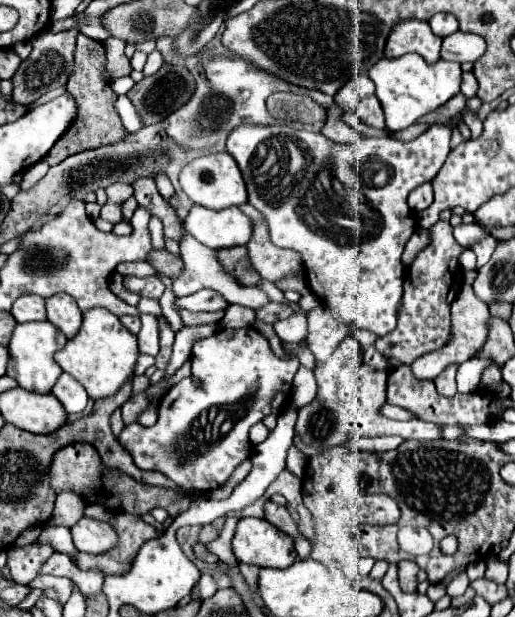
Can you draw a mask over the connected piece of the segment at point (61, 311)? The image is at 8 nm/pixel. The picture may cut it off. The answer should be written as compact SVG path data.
M55 294L47 298L47 320L55 324L67 338L73 338L83 322L83 314L69 294Z

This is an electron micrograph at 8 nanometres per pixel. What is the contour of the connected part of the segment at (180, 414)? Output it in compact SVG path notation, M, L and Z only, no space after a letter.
M221 328L211 338L199 340L193 346L191 354L191 378L201 380L201 390L193 386L191 378L183 378L179 384L169 388L169 392L159 402L159 420L145 428L139 422L129 424L119 434L119 442L133 456L133 462L141 470L159 470L171 478L177 486L205 492L215 490L227 482L239 462L251 456L253 444L249 440L249 430L253 424L261 422L263 416L273 412L283 412L285 402L289 404L291 382L299 368L299 360L289 356L287 360L279 358L269 342L253 328Z

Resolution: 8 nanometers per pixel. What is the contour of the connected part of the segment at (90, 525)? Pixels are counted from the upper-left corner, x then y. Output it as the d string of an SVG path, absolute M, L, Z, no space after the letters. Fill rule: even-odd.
M83 516L71 528L71 534L73 534L73 544L77 546L79 552L103 554L113 550L113 546L117 546L117 532L113 530L113 526L93 518Z

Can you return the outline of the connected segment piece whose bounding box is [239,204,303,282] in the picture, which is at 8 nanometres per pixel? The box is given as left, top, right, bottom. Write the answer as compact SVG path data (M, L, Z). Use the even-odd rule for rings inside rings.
M243 204L239 208L253 220L253 238L247 242L247 248L255 270L271 282L279 282L299 274L303 268L301 254L273 246L269 228L265 226L265 220L261 218L261 212L257 208L253 208L251 204Z

